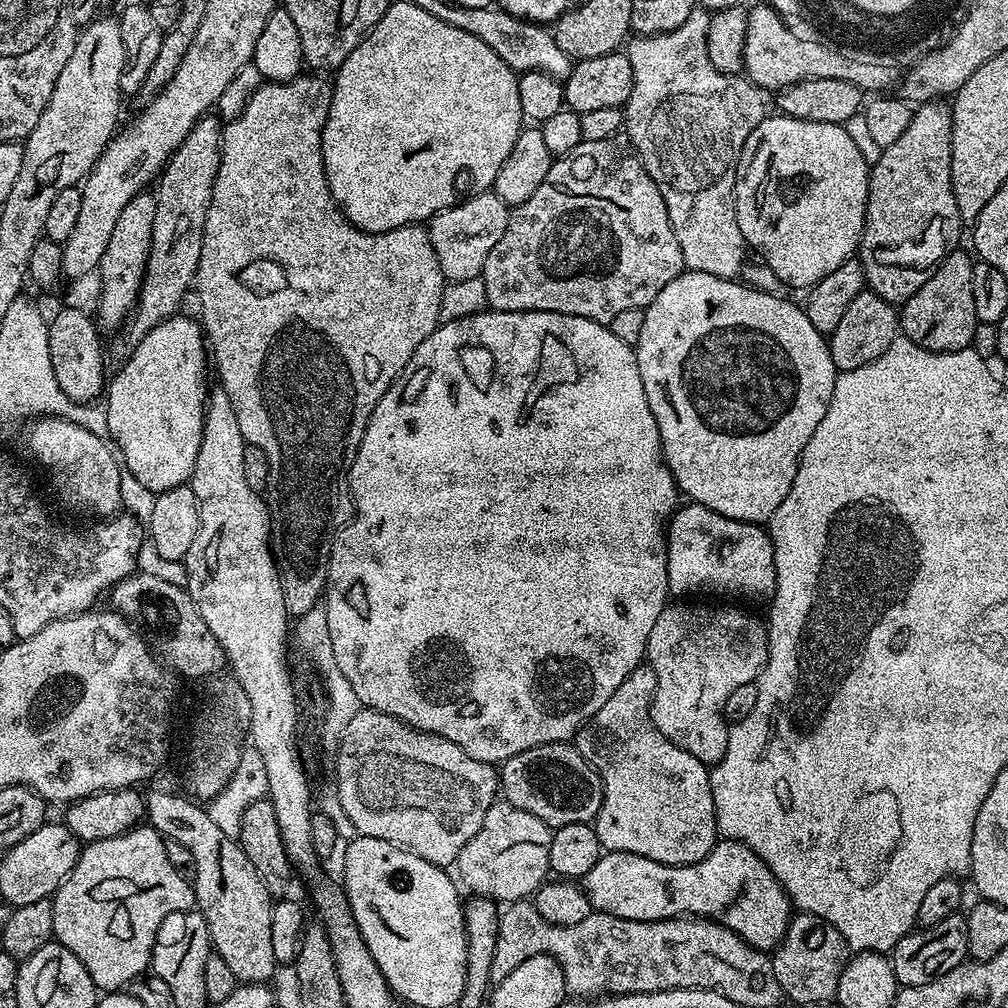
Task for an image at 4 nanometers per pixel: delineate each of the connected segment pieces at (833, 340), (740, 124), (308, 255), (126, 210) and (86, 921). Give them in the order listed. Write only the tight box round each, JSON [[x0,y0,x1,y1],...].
[[827,290,898,373],[622,6,766,280],[194,74,446,618],[95,191,156,329],[51,826,196,994]]

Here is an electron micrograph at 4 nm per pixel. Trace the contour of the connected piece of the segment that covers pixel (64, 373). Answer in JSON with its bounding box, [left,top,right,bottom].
[48,308,106,406]

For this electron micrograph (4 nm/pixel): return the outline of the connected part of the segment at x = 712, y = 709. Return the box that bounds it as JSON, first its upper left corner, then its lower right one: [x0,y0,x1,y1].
[646,602,768,765]

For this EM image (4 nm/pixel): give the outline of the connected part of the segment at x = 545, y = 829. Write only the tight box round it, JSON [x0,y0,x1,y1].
[454,802,553,902]

